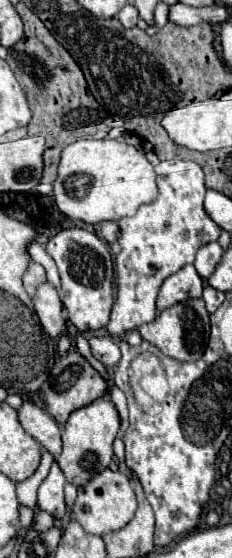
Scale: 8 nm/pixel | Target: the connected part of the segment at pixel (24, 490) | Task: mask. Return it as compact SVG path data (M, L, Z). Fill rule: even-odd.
M43 449L43 457L41 457L37 471L29 479L25 479L23 483L17 483L17 497L19 497L21 505L27 505L31 509L37 507L37 487L47 477L51 463L53 463L53 455L47 449Z

